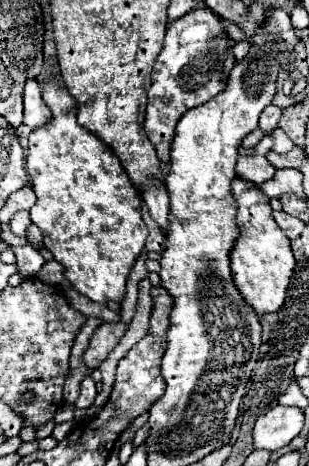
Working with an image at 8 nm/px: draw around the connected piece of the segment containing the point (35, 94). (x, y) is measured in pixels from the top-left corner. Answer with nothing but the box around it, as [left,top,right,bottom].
[23,80,51,128]

